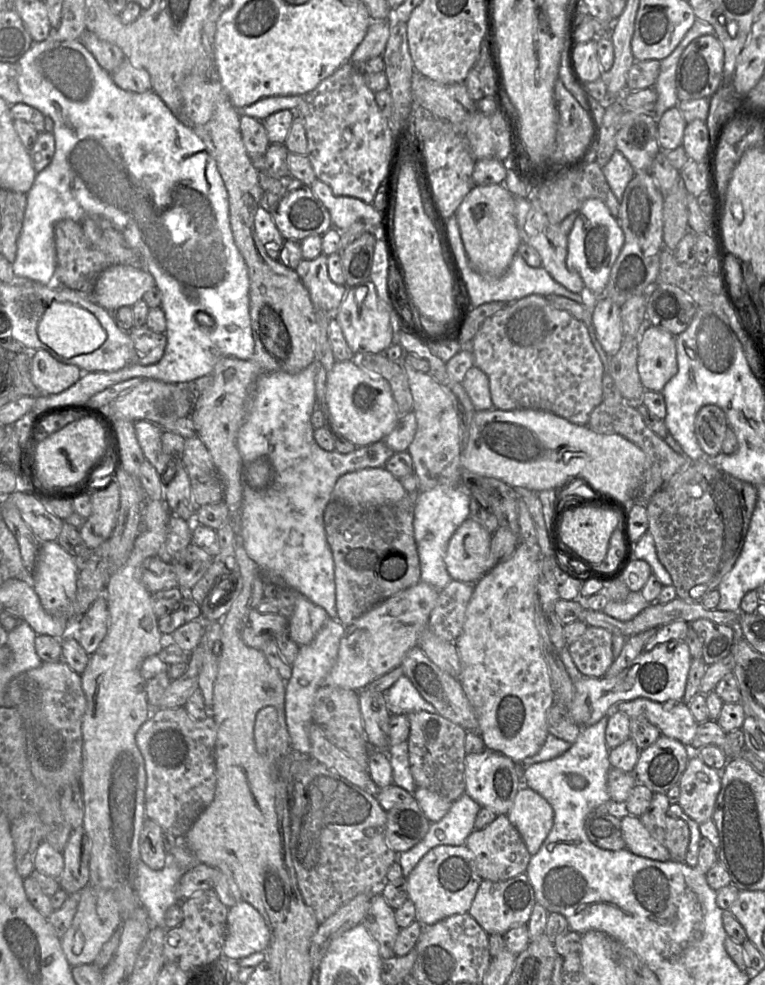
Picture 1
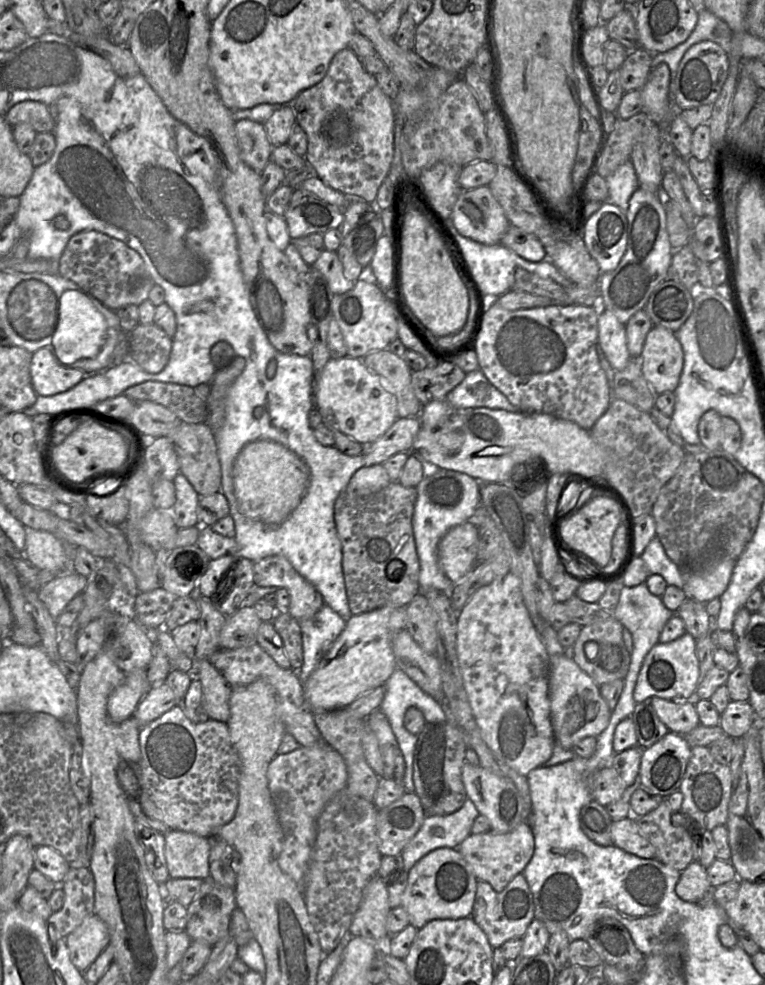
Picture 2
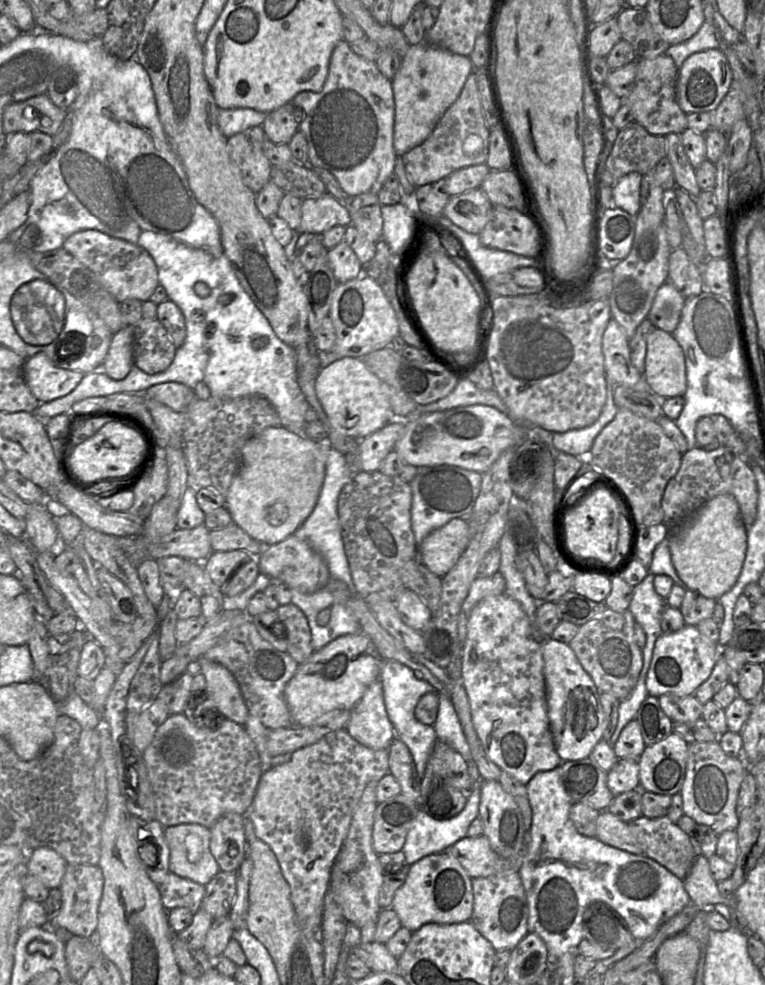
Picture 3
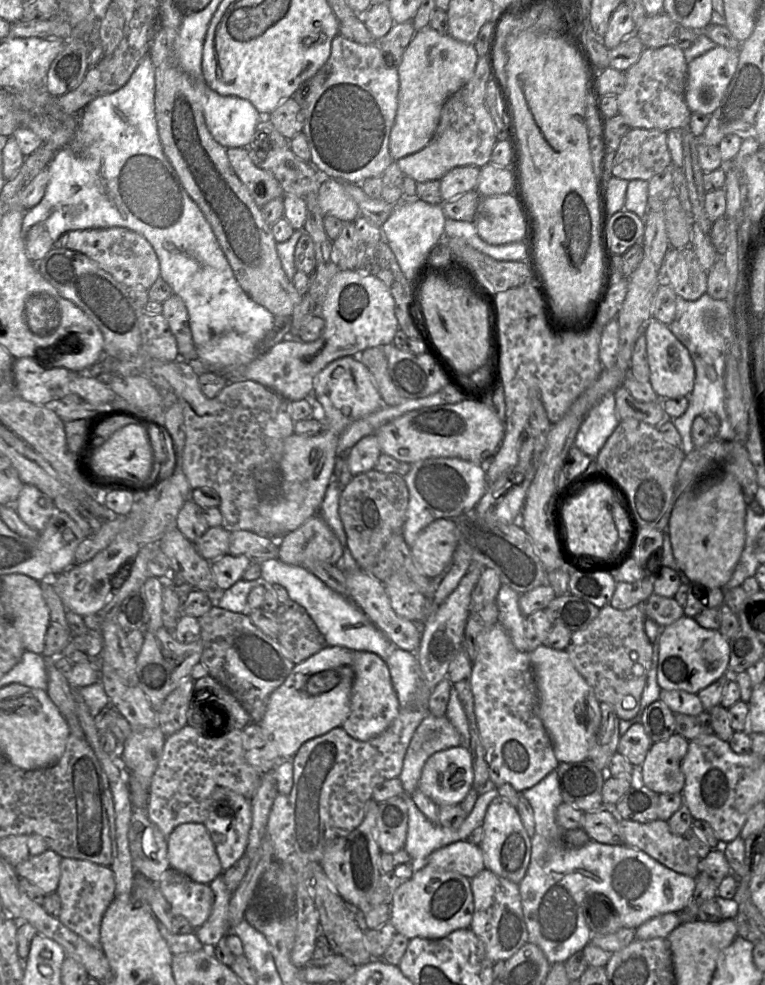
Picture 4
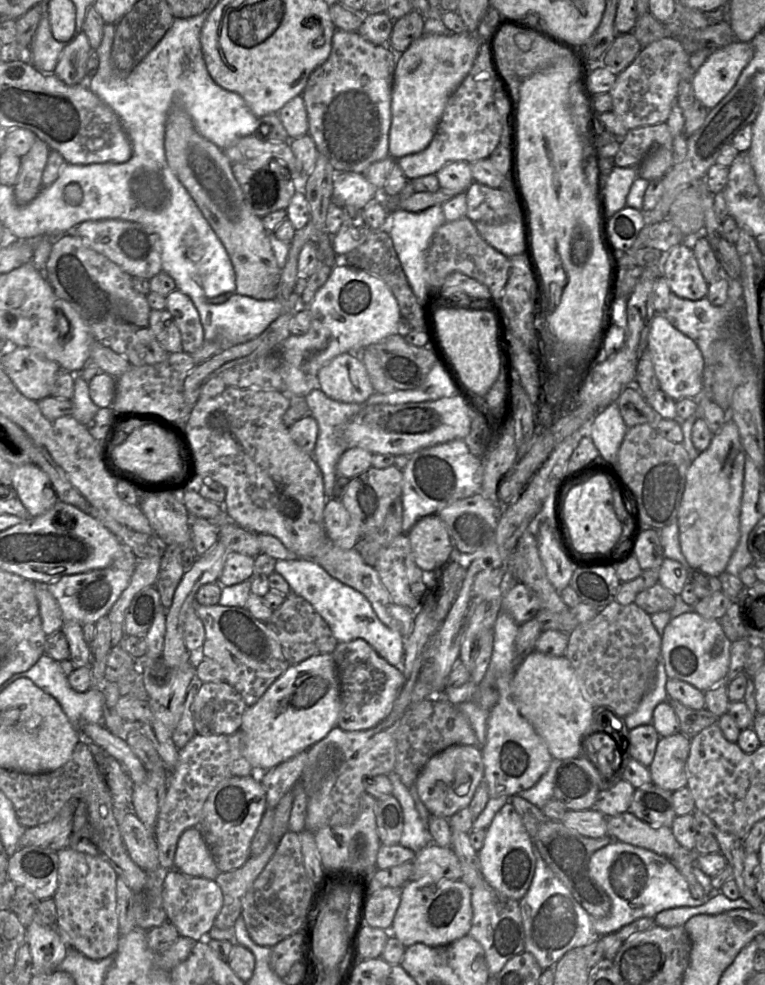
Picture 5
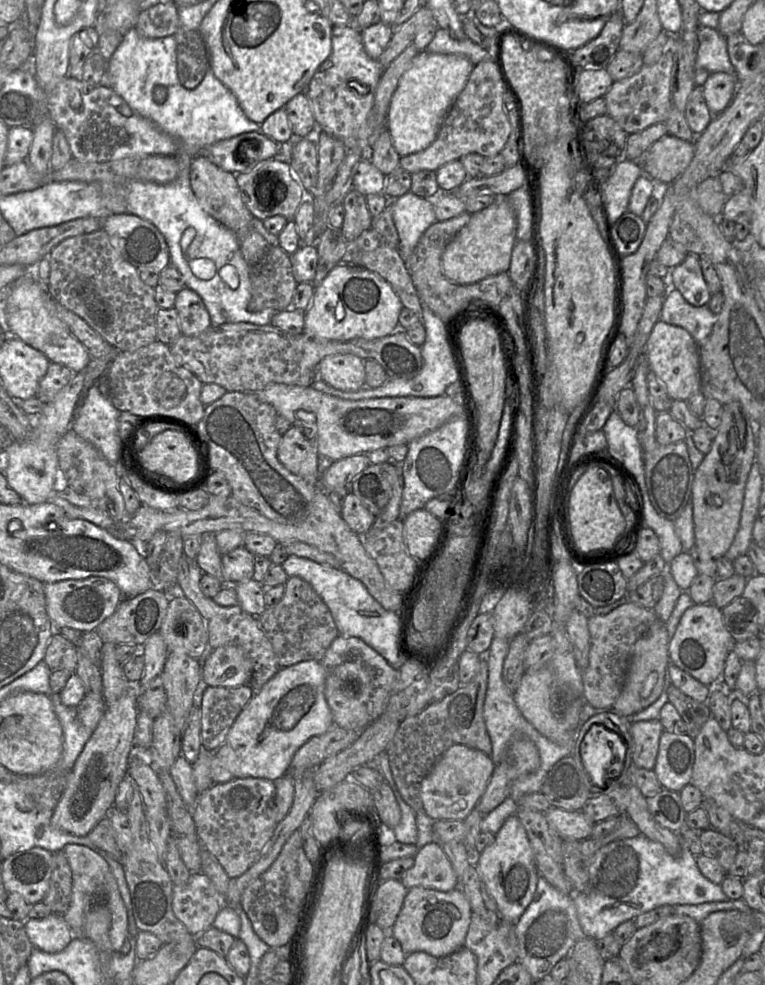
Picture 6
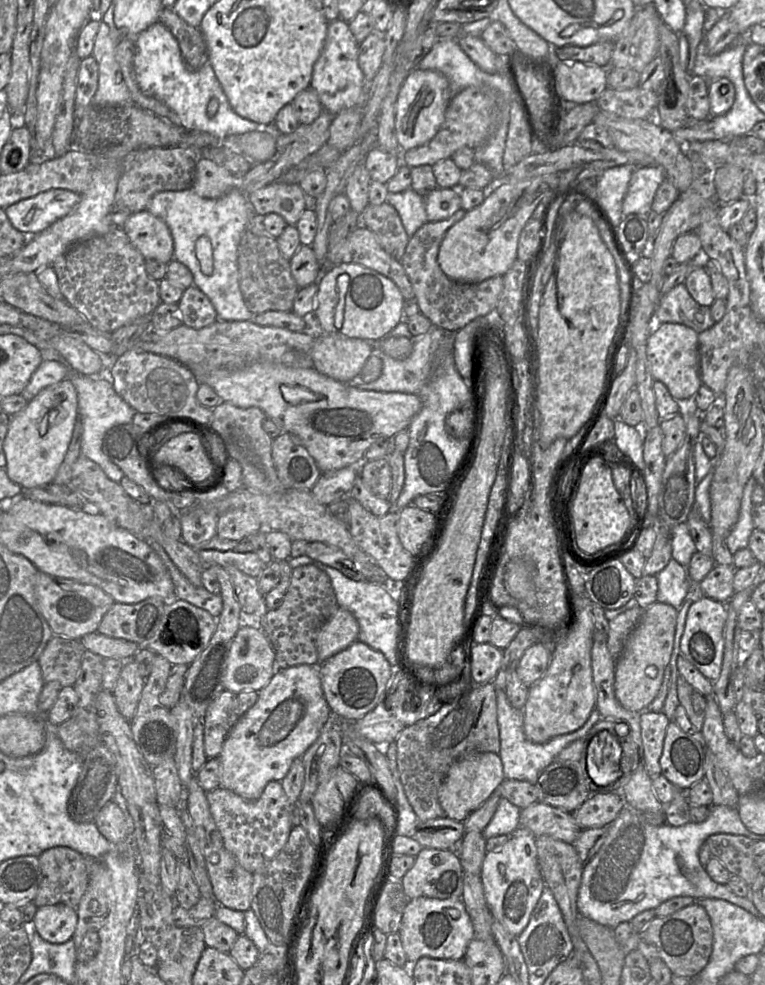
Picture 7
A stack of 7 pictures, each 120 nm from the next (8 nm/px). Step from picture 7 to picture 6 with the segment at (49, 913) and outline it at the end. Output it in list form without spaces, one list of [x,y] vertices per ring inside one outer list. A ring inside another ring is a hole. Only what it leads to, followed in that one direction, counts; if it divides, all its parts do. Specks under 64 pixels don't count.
[[[52,913],[41,919],[26,919],[25,931],[33,946],[43,952],[58,953],[74,939],[62,914]]]

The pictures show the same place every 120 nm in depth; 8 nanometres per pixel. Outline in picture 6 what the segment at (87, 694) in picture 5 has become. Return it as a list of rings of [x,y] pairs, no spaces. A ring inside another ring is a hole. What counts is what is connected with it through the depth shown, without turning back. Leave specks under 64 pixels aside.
[[[49,696],[57,718],[63,731],[63,751],[58,764],[52,770],[70,772],[77,758],[82,752],[85,743],[92,734],[92,730],[82,725],[76,716],[76,708],[62,704],[59,696]]]

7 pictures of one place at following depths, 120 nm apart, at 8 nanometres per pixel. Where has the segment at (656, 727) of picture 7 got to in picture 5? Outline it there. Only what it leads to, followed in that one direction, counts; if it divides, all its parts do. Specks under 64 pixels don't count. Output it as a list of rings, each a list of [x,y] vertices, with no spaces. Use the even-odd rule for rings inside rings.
[[[652,724],[640,725],[628,733],[627,753],[646,767],[653,761],[660,735]]]

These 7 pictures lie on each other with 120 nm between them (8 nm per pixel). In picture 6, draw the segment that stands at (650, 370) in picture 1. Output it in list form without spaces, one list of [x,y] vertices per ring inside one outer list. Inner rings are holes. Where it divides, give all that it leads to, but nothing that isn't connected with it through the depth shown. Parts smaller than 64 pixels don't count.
[[[659,320],[654,325],[646,343],[646,356],[649,369],[663,383],[672,400],[687,401],[691,396],[701,391],[700,346],[686,329]]]

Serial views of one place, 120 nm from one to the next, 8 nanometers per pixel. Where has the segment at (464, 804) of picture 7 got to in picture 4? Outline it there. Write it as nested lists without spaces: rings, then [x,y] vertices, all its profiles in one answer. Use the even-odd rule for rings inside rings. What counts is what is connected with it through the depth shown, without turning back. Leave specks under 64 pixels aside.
[[[464,746],[450,747],[427,759],[418,789],[438,806],[457,805],[472,788],[473,778],[470,750]]]

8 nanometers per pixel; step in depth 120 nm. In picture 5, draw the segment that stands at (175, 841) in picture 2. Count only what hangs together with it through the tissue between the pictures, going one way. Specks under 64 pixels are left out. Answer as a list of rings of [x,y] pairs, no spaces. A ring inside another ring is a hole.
[[[196,827],[186,829],[179,837],[174,869],[188,876],[215,880],[221,872]]]

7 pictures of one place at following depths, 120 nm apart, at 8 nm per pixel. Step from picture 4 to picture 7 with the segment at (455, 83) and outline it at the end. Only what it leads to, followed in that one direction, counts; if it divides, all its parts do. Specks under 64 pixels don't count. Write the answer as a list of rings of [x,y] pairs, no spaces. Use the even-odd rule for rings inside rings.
[[[419,68],[409,73],[401,86],[395,108],[395,134],[402,152],[426,144],[437,134],[450,101],[450,84],[443,74]]]

